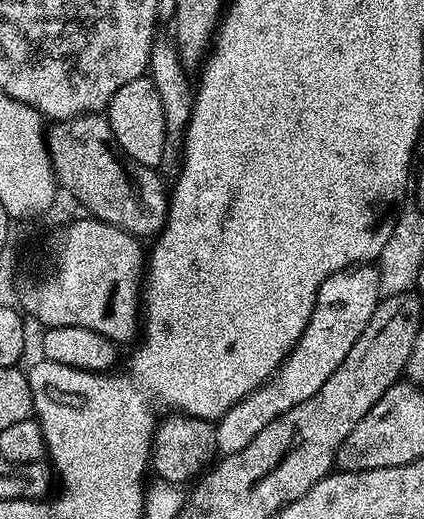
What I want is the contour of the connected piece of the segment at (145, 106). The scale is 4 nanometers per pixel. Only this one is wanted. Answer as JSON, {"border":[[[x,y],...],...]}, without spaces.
{"border":[[[143,76],[122,86],[106,109],[109,131],[117,147],[133,162],[144,167],[159,167],[169,141],[165,111],[151,77]]]}

